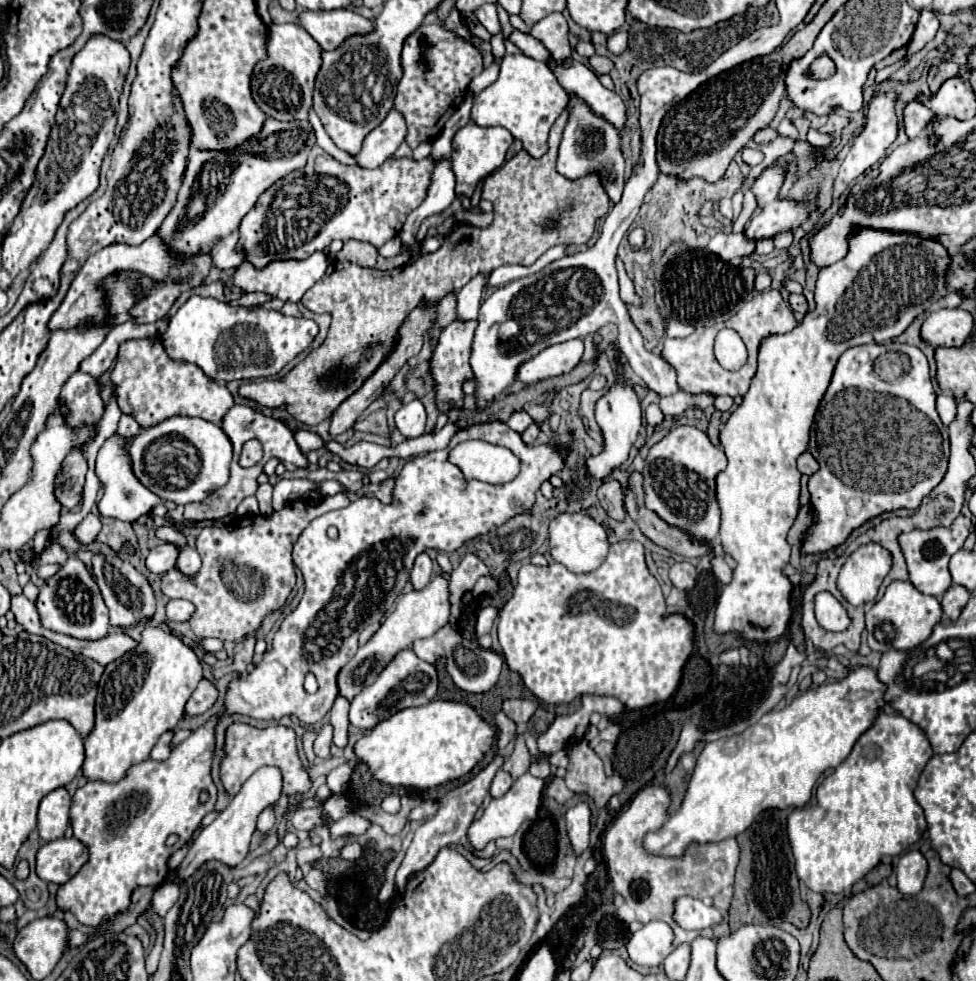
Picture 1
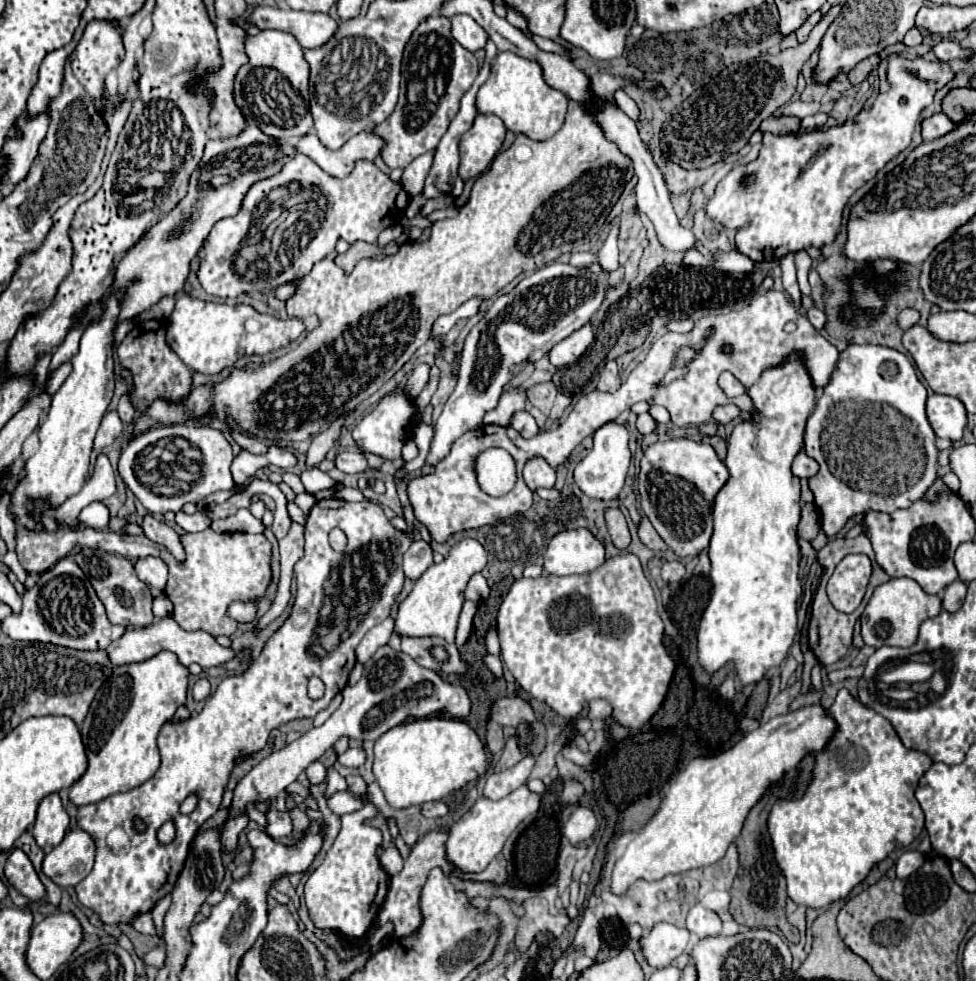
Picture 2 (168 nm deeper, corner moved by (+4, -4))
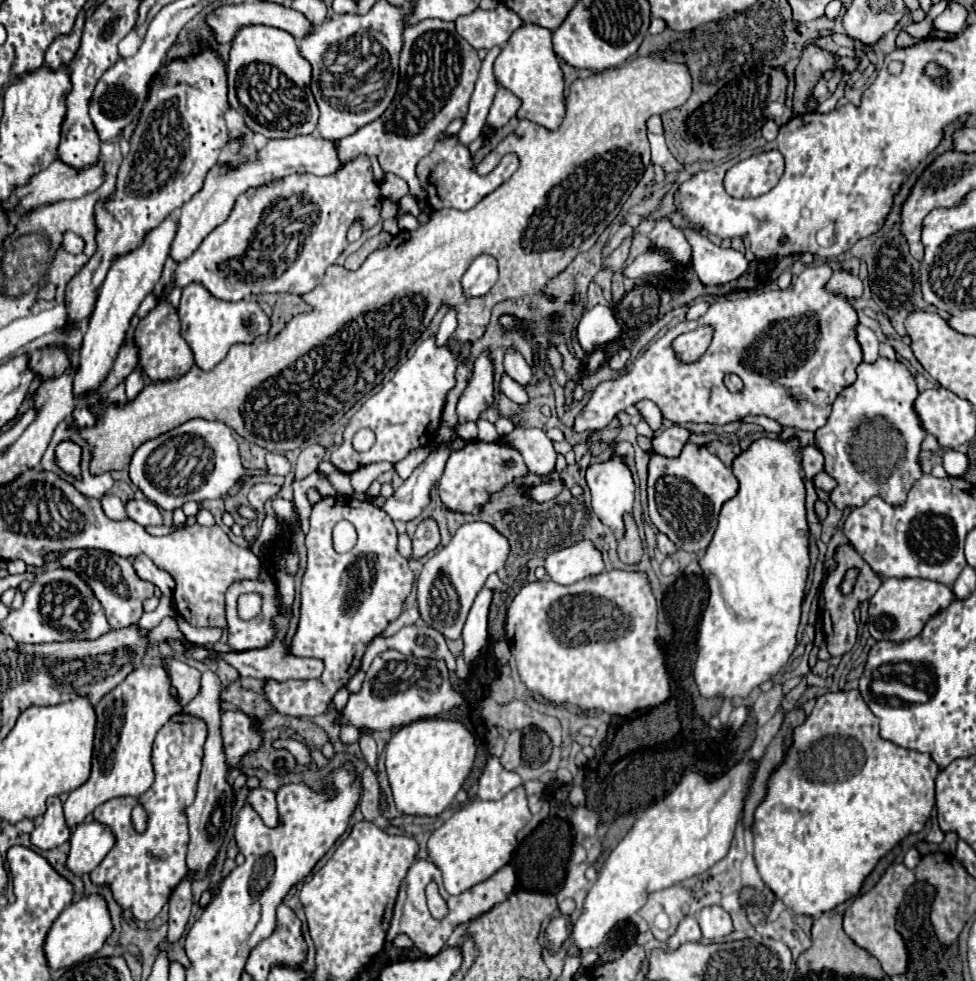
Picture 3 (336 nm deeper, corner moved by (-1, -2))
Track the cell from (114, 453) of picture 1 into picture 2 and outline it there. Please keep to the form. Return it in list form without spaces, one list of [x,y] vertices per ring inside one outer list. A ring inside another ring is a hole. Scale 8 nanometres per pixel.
[[[125,392],[125,394],[121,396],[117,412],[119,412],[123,424],[131,424],[131,422],[133,422],[133,418],[135,418],[135,406],[131,404],[131,394],[129,394],[129,392]]]

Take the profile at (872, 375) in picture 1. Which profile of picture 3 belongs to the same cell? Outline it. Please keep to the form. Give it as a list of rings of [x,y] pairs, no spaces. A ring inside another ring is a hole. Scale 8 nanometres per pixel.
[[[880,356],[872,364],[858,364],[856,382],[836,396],[828,422],[814,432],[816,448],[826,458],[826,472],[838,482],[830,492],[836,508],[864,506],[872,496],[904,504],[908,490],[922,476],[920,446],[926,432],[914,408],[918,394],[912,372],[900,360]]]

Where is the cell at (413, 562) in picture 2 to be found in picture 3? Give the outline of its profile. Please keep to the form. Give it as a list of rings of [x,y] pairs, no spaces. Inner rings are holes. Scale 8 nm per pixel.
[[[424,520],[412,538],[412,558],[422,558],[436,550],[440,544],[440,532],[434,520]]]

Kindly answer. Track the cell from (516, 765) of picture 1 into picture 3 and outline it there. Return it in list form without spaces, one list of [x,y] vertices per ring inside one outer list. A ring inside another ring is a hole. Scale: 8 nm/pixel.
[[[520,730],[510,732],[510,736],[506,738],[506,748],[504,748],[504,754],[500,758],[500,762],[506,770],[516,770],[522,764],[522,744],[520,744],[520,740],[522,740]]]

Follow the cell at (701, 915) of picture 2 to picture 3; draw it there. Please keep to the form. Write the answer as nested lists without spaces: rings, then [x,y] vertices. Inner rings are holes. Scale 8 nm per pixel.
[[[706,906],[706,908],[702,908],[698,912],[696,920],[698,920],[702,936],[706,940],[716,940],[716,938],[722,938],[722,936],[732,932],[730,914],[724,908],[720,908],[720,906]]]

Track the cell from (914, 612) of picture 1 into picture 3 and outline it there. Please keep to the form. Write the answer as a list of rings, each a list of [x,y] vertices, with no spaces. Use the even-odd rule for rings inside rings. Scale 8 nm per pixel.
[[[888,578],[882,582],[878,592],[870,598],[868,610],[868,630],[874,640],[910,640],[918,636],[924,624],[946,608],[954,600],[954,594],[948,586],[924,578]]]

